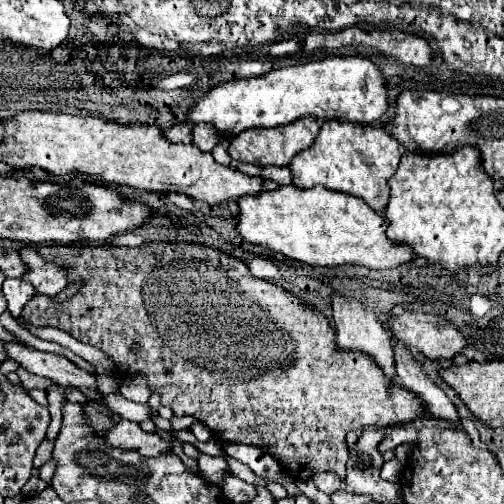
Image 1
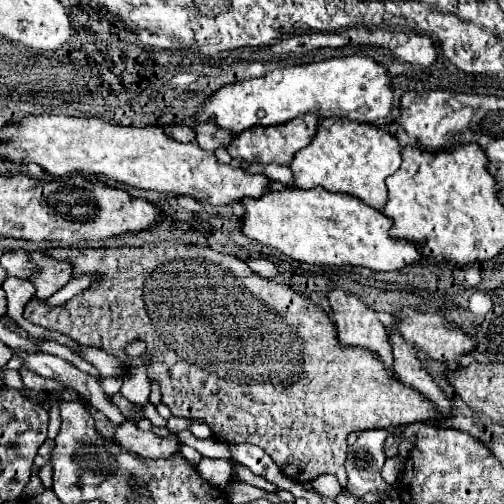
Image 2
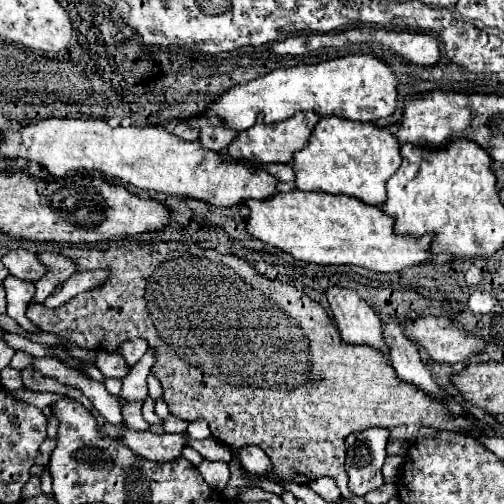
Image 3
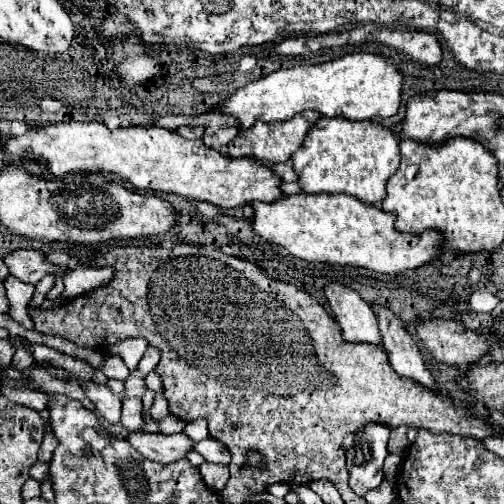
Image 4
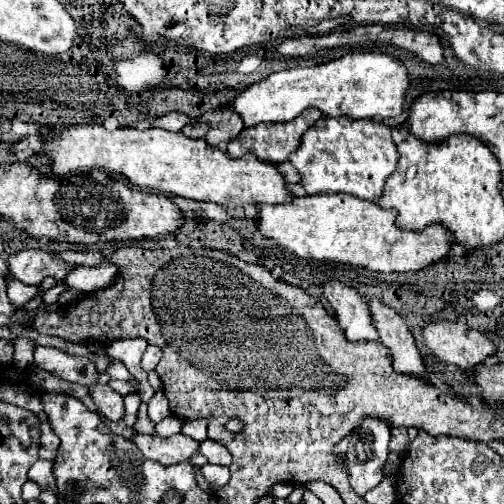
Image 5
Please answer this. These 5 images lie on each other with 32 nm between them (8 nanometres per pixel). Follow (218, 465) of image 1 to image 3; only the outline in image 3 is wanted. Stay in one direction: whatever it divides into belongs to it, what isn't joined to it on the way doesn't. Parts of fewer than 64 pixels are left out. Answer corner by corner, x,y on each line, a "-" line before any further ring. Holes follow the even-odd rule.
204,460
198,471
202,474
202,478
206,480
206,484
214,490
222,492
230,479
230,469
228,463
225,462
208,462

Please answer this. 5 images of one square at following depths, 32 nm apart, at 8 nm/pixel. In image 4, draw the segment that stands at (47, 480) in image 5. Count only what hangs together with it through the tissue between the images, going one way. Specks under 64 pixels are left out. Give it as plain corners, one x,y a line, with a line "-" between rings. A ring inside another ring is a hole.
36,462
36,464
32,466
32,478
38,480
40,484
42,484
44,480
50,480
50,464
48,464
48,462

